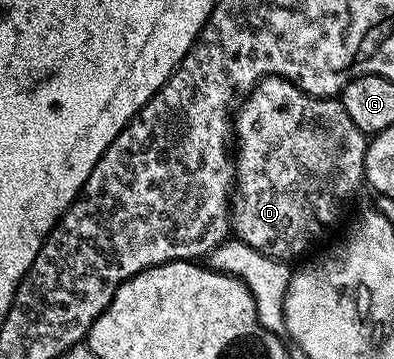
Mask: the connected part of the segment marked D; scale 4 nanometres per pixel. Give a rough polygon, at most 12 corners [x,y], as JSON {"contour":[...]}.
{"contour":[[268,75],[233,115],[234,238],[305,254],[364,186],[338,98]]}

